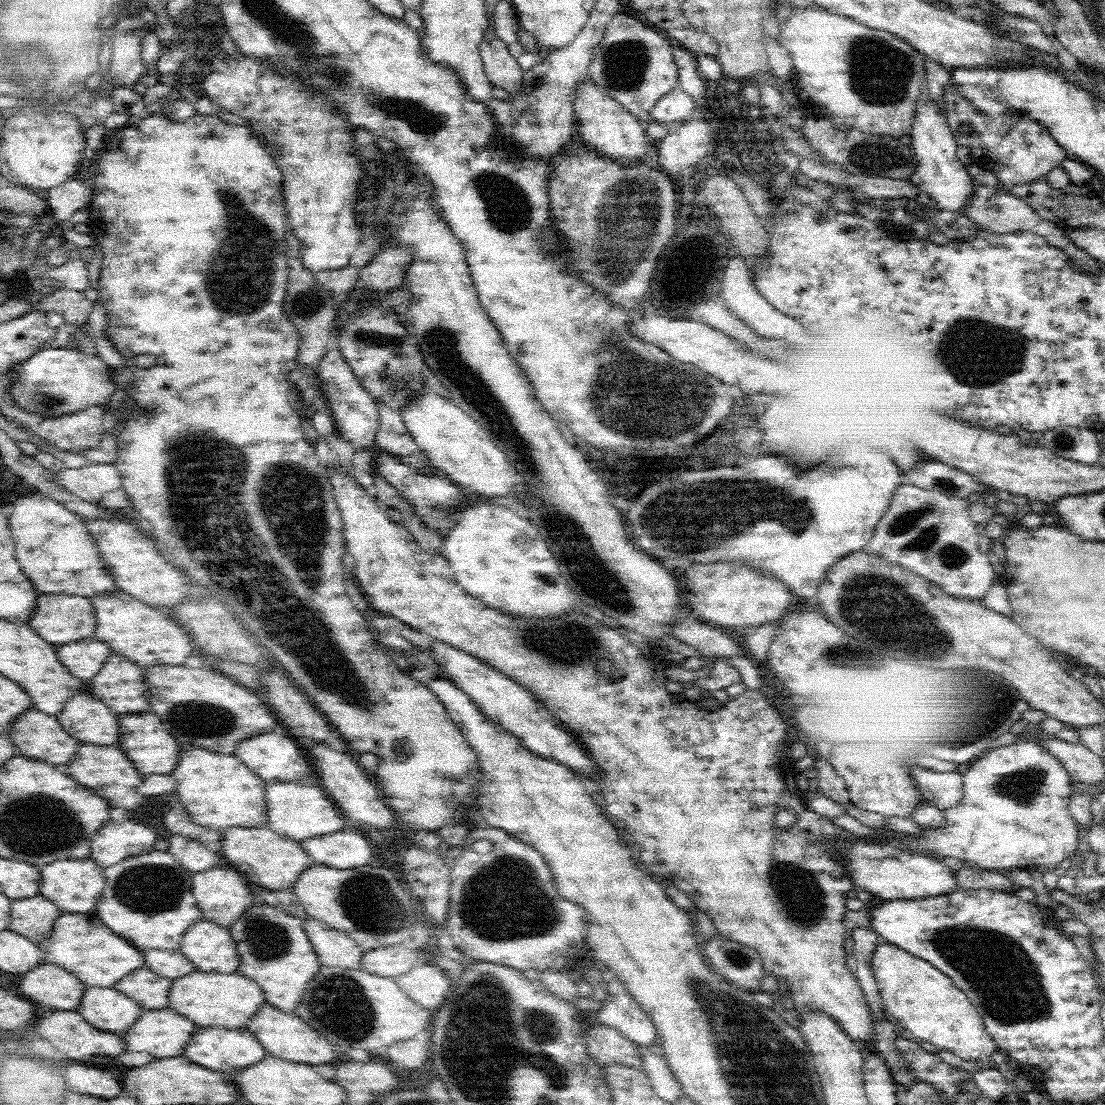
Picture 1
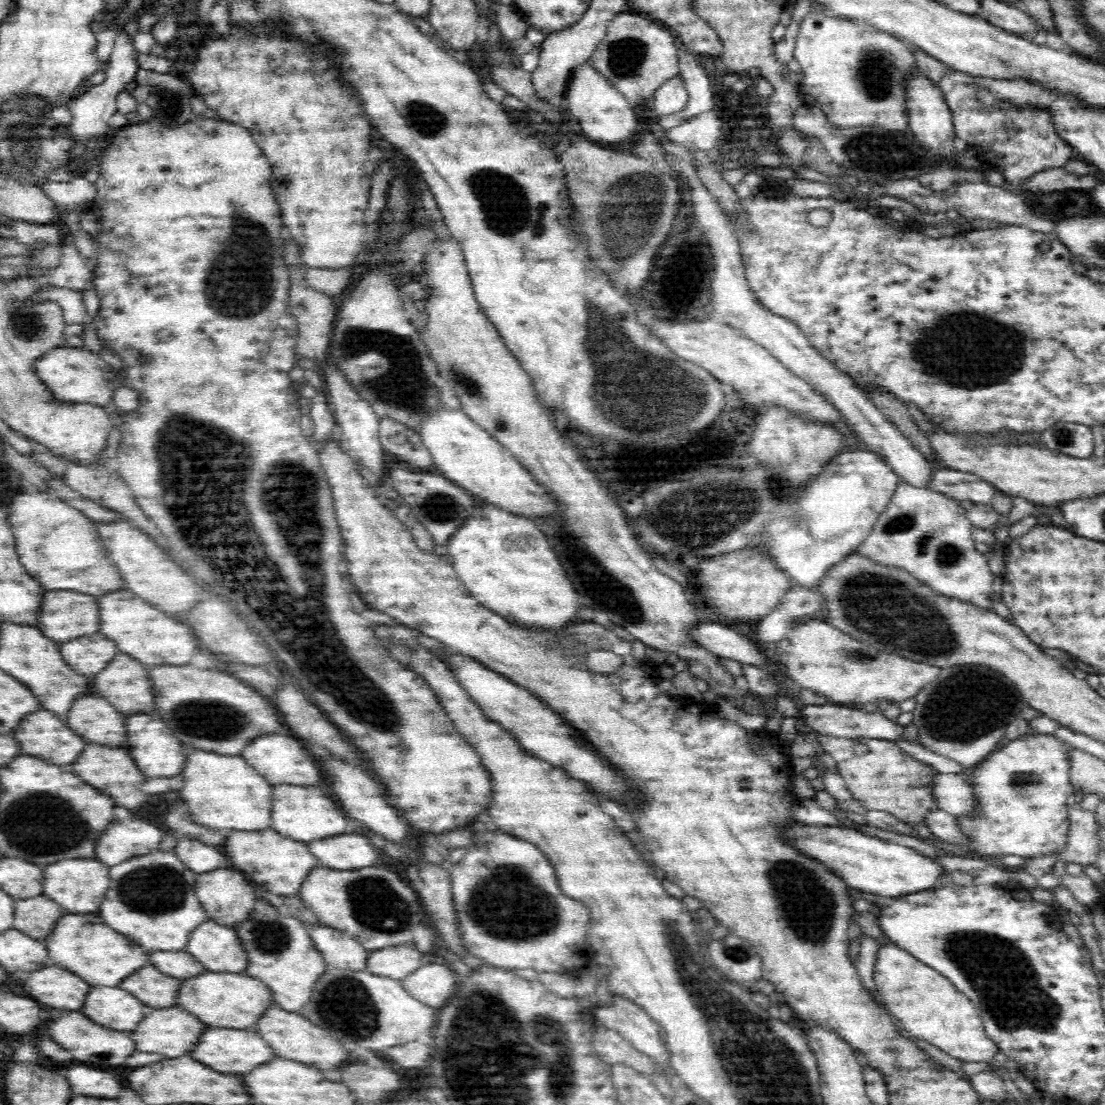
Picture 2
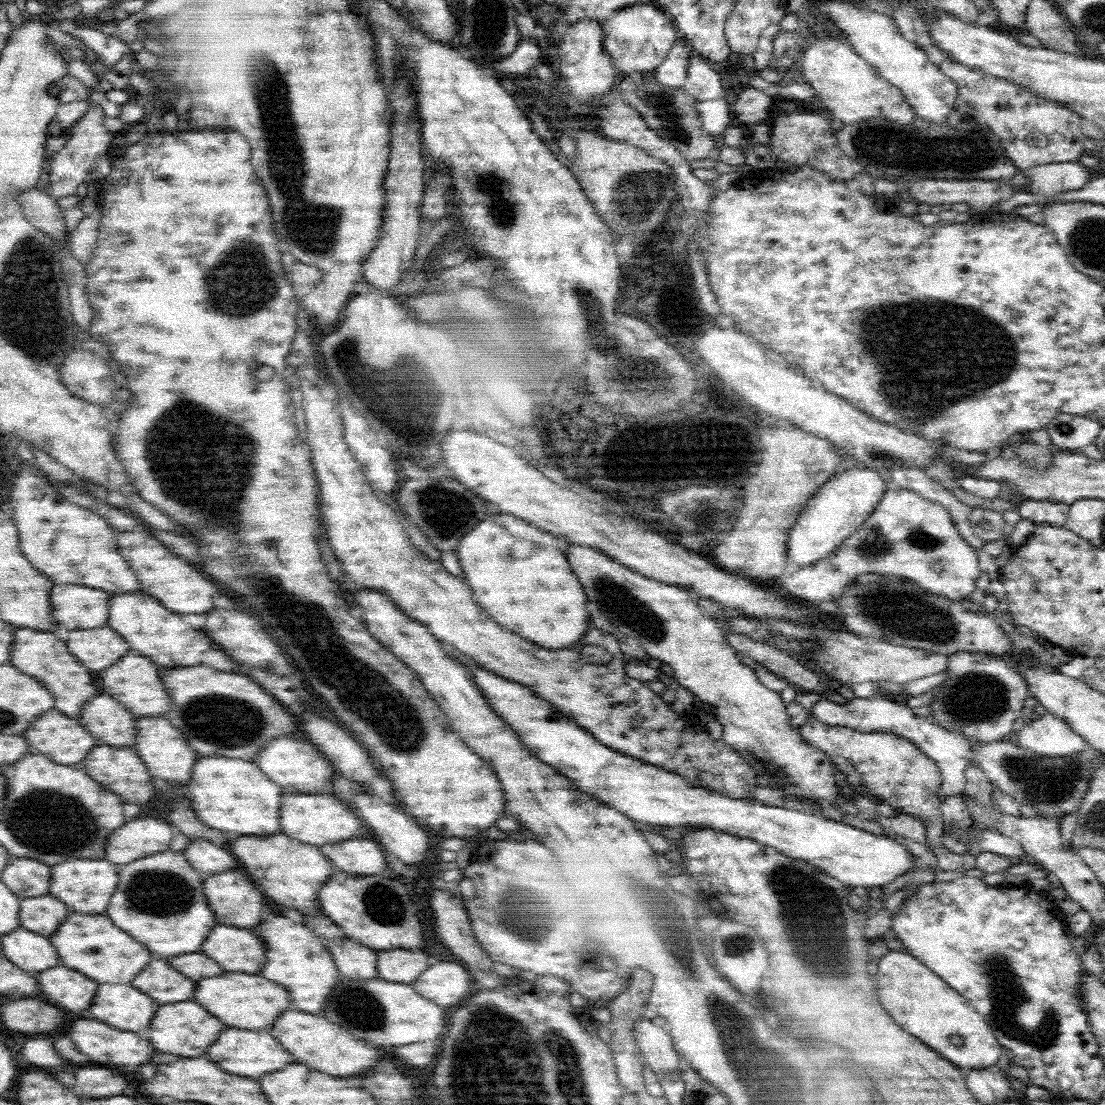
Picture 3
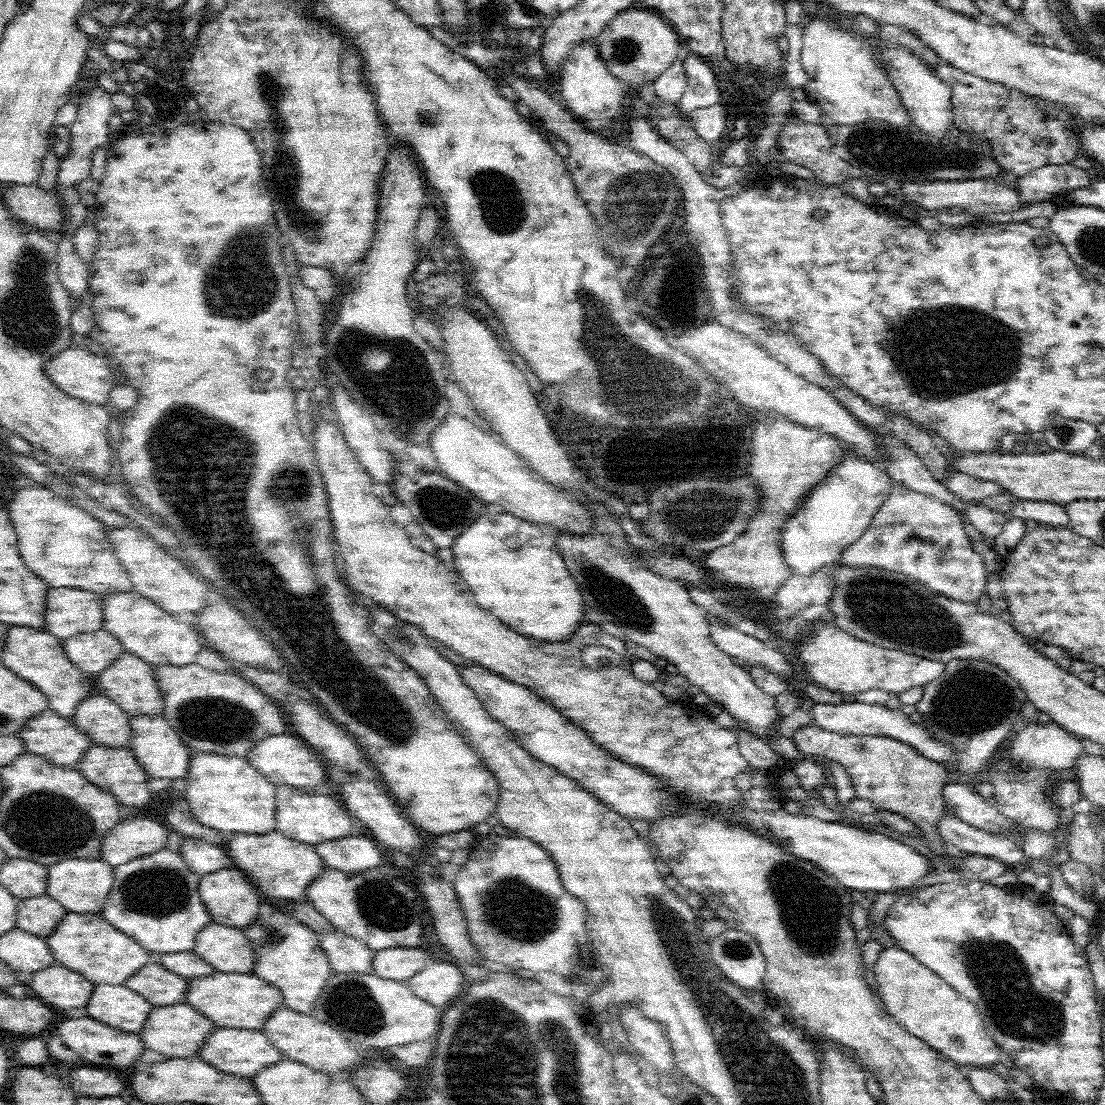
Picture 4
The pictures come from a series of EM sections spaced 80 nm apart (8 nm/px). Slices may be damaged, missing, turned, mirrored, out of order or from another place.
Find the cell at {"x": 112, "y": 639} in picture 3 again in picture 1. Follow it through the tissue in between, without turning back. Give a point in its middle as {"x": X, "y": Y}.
{"x": 84, "y": 658}

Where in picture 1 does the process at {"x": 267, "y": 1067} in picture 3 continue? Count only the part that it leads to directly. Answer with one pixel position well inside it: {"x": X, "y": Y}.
{"x": 218, "y": 1050}

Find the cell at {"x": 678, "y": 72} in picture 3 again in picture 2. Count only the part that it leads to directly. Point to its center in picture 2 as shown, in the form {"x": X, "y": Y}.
{"x": 672, "y": 96}

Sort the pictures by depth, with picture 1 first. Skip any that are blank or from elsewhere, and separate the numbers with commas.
1, 2, 4, 3

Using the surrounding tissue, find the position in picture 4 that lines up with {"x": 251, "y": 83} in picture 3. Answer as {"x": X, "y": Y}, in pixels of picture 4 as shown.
{"x": 251, "y": 83}

